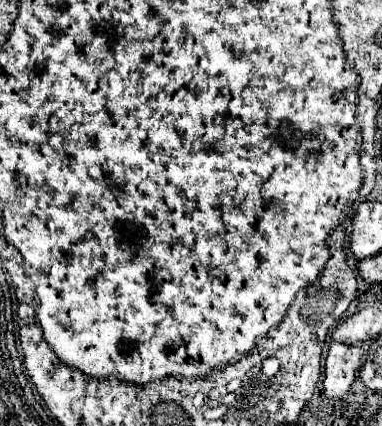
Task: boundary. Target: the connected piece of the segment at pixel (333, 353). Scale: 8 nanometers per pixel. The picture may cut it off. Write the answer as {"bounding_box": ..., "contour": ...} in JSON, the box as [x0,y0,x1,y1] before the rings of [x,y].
{"bounding_box":[323,343,363,399],"contour":[[[331,343],[325,357],[325,377],[323,387],[331,399],[341,399],[353,385],[359,369],[363,365],[361,345]]]}

